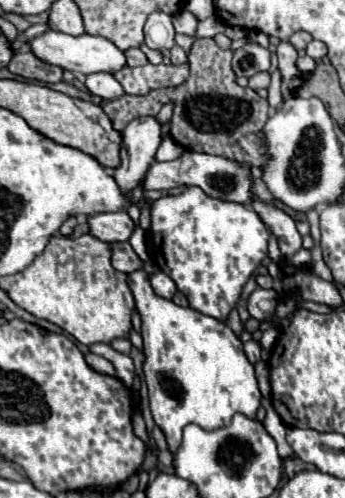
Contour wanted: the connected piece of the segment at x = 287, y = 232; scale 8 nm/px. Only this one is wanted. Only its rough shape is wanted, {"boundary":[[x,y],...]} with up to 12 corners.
{"boundary":[[254,201],[252,209],[278,237],[280,251],[300,251],[302,237],[282,209]]}

